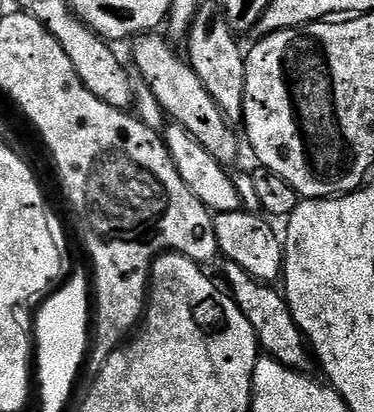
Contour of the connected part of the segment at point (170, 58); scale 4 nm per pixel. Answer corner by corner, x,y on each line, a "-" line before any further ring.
151,32
141,35
133,43
137,77
150,86
153,96
171,123
182,126
219,163
229,164
228,162
236,161
238,138
234,135
235,127
227,122
212,96
208,96
204,84
200,84
200,76
196,76
189,61
185,57
178,58
169,46
171,43
165,37
162,39
157,38
158,36
157,33

